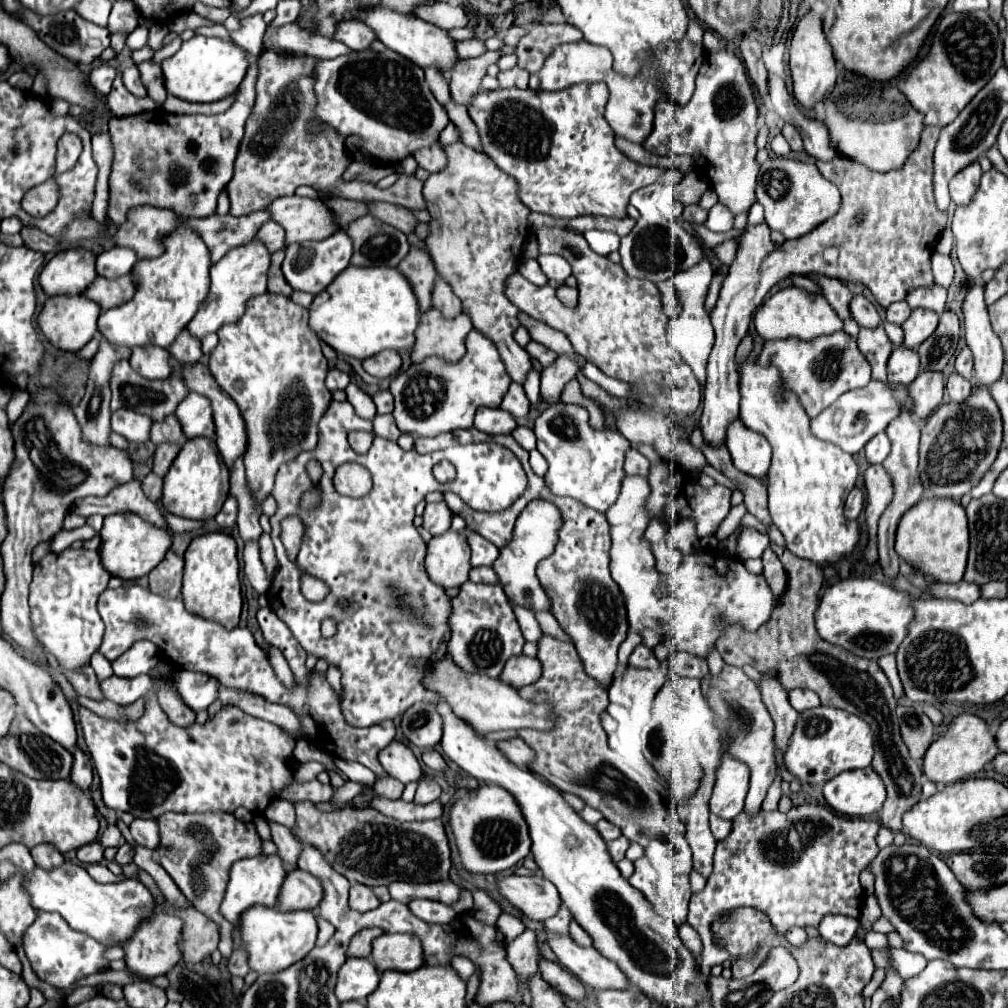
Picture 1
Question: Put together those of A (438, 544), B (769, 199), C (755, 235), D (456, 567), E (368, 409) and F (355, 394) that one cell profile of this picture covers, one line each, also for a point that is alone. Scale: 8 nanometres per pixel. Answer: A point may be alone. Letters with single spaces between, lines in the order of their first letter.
A D
B
C
E F

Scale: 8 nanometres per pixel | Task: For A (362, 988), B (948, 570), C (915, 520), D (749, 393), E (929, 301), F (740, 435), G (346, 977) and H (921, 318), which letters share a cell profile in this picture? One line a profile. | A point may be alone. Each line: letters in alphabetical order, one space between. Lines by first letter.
A G
B C
D
E
F
H

